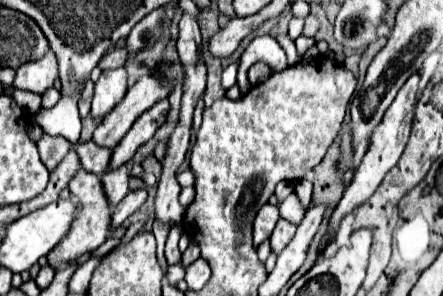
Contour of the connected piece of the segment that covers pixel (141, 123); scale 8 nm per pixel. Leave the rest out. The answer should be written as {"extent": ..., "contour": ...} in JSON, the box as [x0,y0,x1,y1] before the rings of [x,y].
{"extent":[108,100,168,170],"contour":[[[168,100],[154,104],[150,110],[146,110],[146,112],[134,122],[134,126],[128,130],[128,134],[126,134],[126,136],[120,140],[120,144],[112,150],[112,160],[110,160],[110,164],[108,164],[108,170],[116,170],[116,168],[120,168],[122,164],[130,162],[132,156],[136,154],[136,150],[154,136],[154,132],[156,132],[156,130],[164,124],[164,120],[166,120],[168,110],[164,110],[164,108],[168,108]]]}

